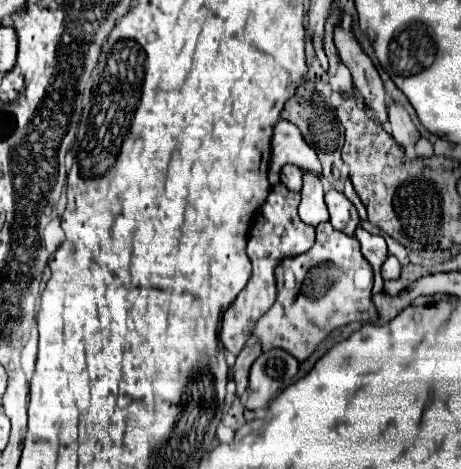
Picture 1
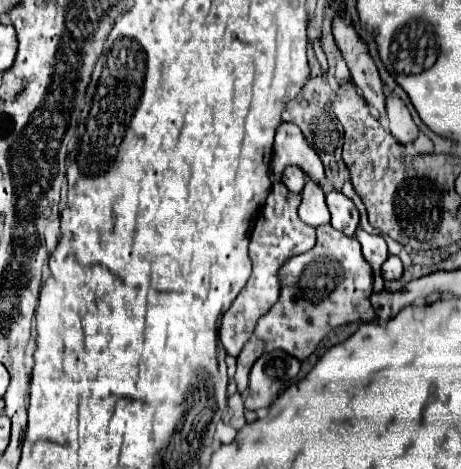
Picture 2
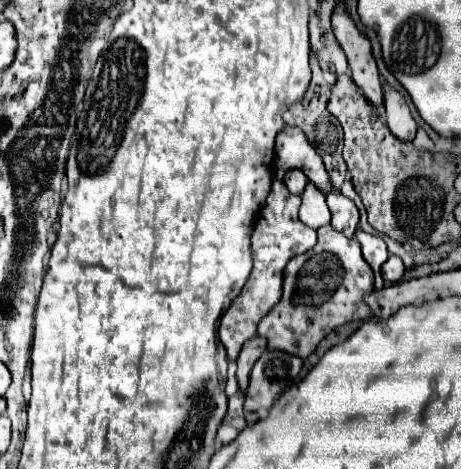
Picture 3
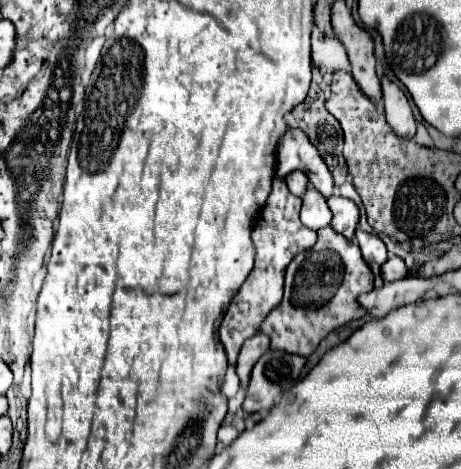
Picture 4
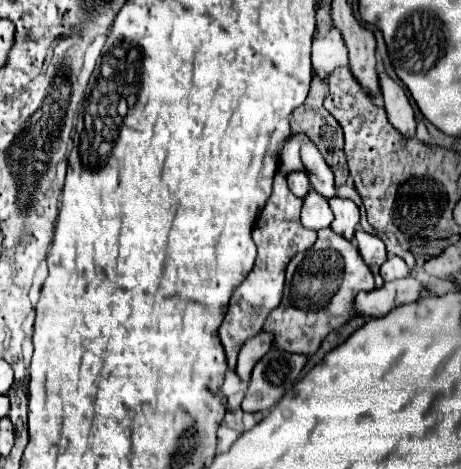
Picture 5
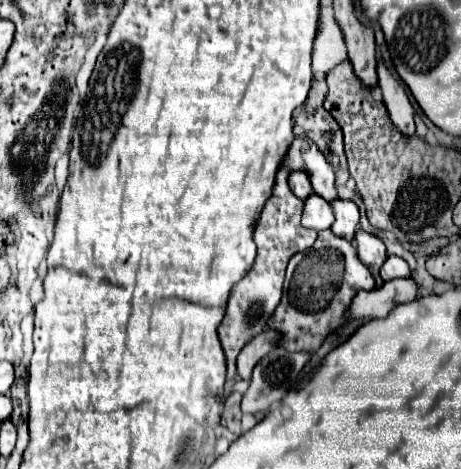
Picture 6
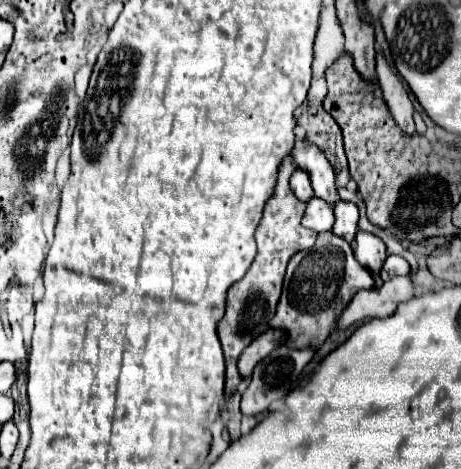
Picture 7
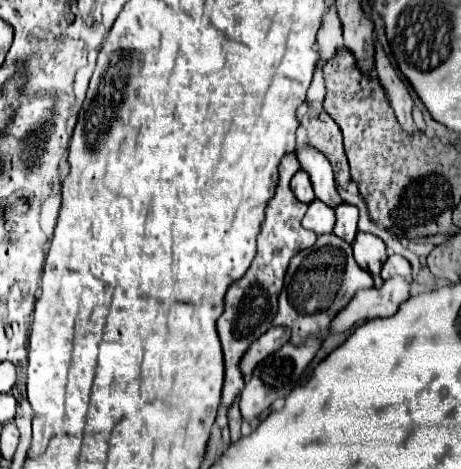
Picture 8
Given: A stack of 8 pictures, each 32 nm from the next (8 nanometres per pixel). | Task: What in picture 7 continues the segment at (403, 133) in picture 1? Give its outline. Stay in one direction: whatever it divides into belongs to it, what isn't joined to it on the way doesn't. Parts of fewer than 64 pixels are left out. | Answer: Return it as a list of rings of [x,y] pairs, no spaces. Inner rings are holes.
[[[382,52],[376,54],[376,74],[378,74],[378,82],[380,82],[380,88],[382,88],[384,100],[388,102],[388,108],[392,110],[394,120],[398,122],[398,126],[406,134],[414,134],[414,120],[412,120],[414,106],[412,106],[412,100],[408,96],[408,90],[406,90],[404,82],[388,66]]]

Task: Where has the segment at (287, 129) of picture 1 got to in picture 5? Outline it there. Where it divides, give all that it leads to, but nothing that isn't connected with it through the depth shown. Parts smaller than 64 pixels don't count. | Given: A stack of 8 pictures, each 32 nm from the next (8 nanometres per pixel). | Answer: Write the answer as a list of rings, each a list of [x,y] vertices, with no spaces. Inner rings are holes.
[[[294,134],[288,140],[288,144],[284,146],[284,152],[280,156],[280,170],[282,172],[302,170],[302,172],[306,172],[312,188],[320,196],[324,196],[326,200],[336,196],[334,174],[332,174],[330,166],[326,164],[320,150],[304,134]]]

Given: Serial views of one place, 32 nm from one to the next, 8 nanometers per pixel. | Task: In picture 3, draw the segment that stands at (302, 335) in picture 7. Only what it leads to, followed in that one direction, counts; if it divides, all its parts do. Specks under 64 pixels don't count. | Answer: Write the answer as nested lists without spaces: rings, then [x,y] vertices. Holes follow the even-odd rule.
[[[332,226],[318,228],[318,242],[312,250],[294,256],[284,268],[284,294],[280,304],[264,316],[258,334],[268,338],[268,350],[282,350],[308,358],[318,342],[334,328],[372,316],[362,296],[374,290],[374,274],[362,258],[360,244],[346,238]]]

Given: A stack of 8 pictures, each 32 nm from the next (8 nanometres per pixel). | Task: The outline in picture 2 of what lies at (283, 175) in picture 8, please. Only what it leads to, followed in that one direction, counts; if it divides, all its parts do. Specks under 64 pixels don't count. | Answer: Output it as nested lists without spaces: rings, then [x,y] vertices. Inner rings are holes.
[[[276,182],[270,190],[270,196],[262,208],[262,222],[254,224],[252,236],[250,236],[250,258],[252,258],[252,276],[248,278],[242,292],[236,296],[232,306],[224,312],[220,322],[220,342],[224,344],[226,352],[230,356],[238,356],[242,346],[248,338],[252,338],[256,322],[260,316],[264,316],[280,298],[280,278],[278,270],[288,262],[292,256],[308,252],[316,244],[316,230],[302,220],[298,220],[298,206],[300,206],[300,194],[292,194],[282,182]]]

